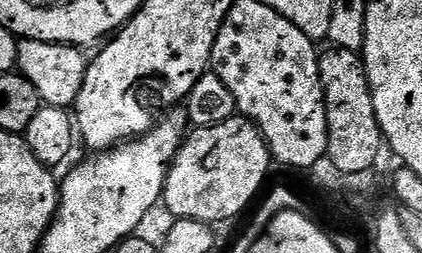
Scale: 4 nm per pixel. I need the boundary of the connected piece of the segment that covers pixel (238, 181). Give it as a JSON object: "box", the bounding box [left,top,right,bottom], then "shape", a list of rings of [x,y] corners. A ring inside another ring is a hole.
{"box":[162,114,272,225],"shape":[[[234,114],[230,119],[210,127],[195,126],[170,163],[166,187],[162,191],[162,203],[174,214],[175,219],[191,219],[219,225],[225,219],[236,218],[242,210],[245,212],[259,198],[263,190],[262,182],[265,181],[270,167],[272,168],[270,149],[266,146],[260,129],[246,116]]]}

